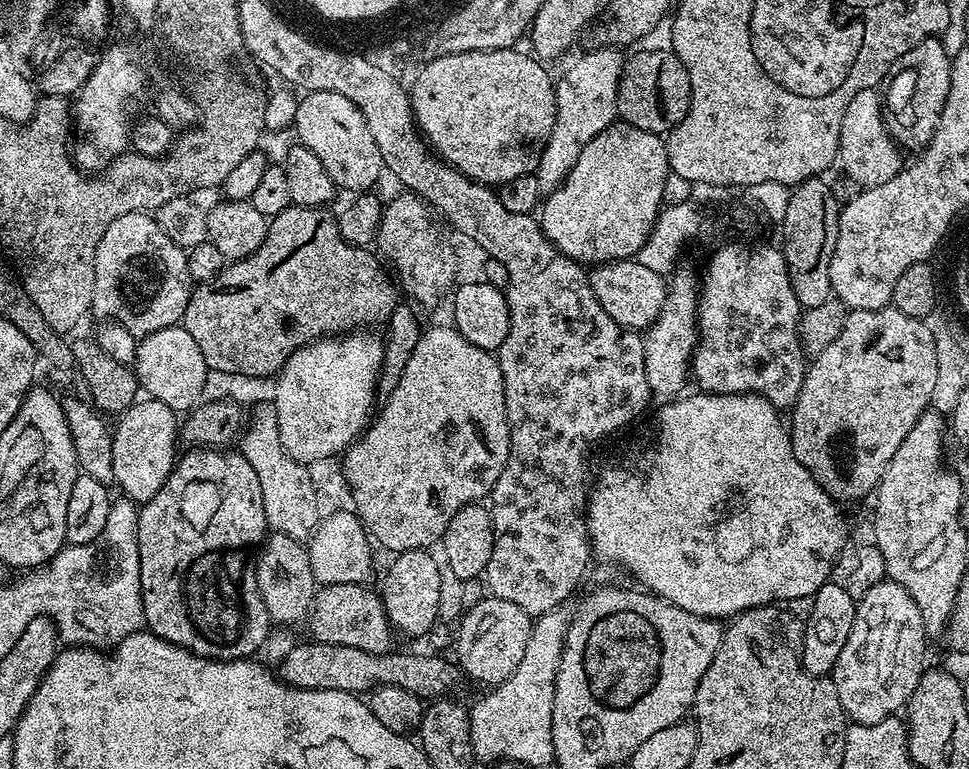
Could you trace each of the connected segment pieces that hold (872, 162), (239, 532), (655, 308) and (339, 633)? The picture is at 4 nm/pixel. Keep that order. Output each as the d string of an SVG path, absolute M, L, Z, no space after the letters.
M867 88L854 94L854 98L850 98L850 106L846 106L846 114L842 114L838 164L839 167L844 167L845 174L854 183L860 184L856 186L861 189L882 186L882 182L890 182L890 178L898 175L906 164L906 160L900 157L901 145L894 139L893 133L892 136L888 133L888 128L884 125L886 112L882 107L881 97L879 100L876 94L878 94L876 88Z
M196 446L179 457L172 466L172 473L166 478L162 490L154 494L145 504L139 505L138 511L138 554L140 555L140 585L142 586L142 606L144 607L144 622L147 631L160 636L166 642L177 644L195 656L202 656L206 660L243 660L257 655L256 651L268 640L268 624L270 617L268 608L262 602L256 570L254 567L254 549L263 541L269 531L266 510L263 509L262 489L258 484L258 477L250 462L246 460L240 450L223 452L220 446Z
M636 258L627 260L614 260L606 264L593 267L588 272L588 285L590 290L594 290L594 298L618 322L623 328L633 330L647 330L655 324L664 304L668 301L669 285L664 285L665 277L649 267L639 264Z
M325 584L316 593L310 609L311 639L318 644L354 646L370 654L393 651L394 629L388 622L384 602L379 591L371 592L364 584Z

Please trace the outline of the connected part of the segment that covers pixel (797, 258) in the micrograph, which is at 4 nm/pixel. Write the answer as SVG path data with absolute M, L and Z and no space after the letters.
M824 178L803 180L802 183L795 185L789 194L789 205L786 206L785 218L782 221L784 228L782 251L792 289L801 309L822 306L822 302L826 302L832 296L830 258L834 254L838 238L841 207L841 201L836 201L831 186L824 181Z

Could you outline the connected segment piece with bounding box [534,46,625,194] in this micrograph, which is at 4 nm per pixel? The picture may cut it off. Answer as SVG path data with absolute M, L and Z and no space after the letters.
M611 47L596 48L593 52L578 57L565 70L564 77L555 81L556 121L551 134L539 149L534 173L538 178L541 193L547 194L560 187L564 179L571 174L574 162L578 162L578 154L582 154L586 142L593 140L617 119L616 91L624 69L625 57L620 56L619 47Z

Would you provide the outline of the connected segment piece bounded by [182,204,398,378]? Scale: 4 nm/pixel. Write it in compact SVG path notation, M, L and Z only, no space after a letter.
M292 204L286 210L279 212L277 216L269 219L266 238L262 242L262 246L258 246L258 250L254 250L254 254L250 254L244 260L225 263L224 269L216 277L197 283L193 287L192 297L188 300L184 311L182 327L190 334L190 338L194 338L194 342L198 342L198 350L202 350L202 358L209 369L226 371L227 374L272 378L283 368L285 362L290 358L290 354L294 354L294 350L302 347L303 344L311 344L314 340L328 338L333 334L348 334L361 326L372 326L368 325L372 323L383 325L391 316L393 308L398 304L398 300L396 300L398 288L393 281L393 285L388 281L388 274L384 270L385 265L382 263L381 257L371 247L346 242L346 238L342 238L342 234L338 230L337 217L333 213L331 216L328 211L327 207L315 208L314 206Z

